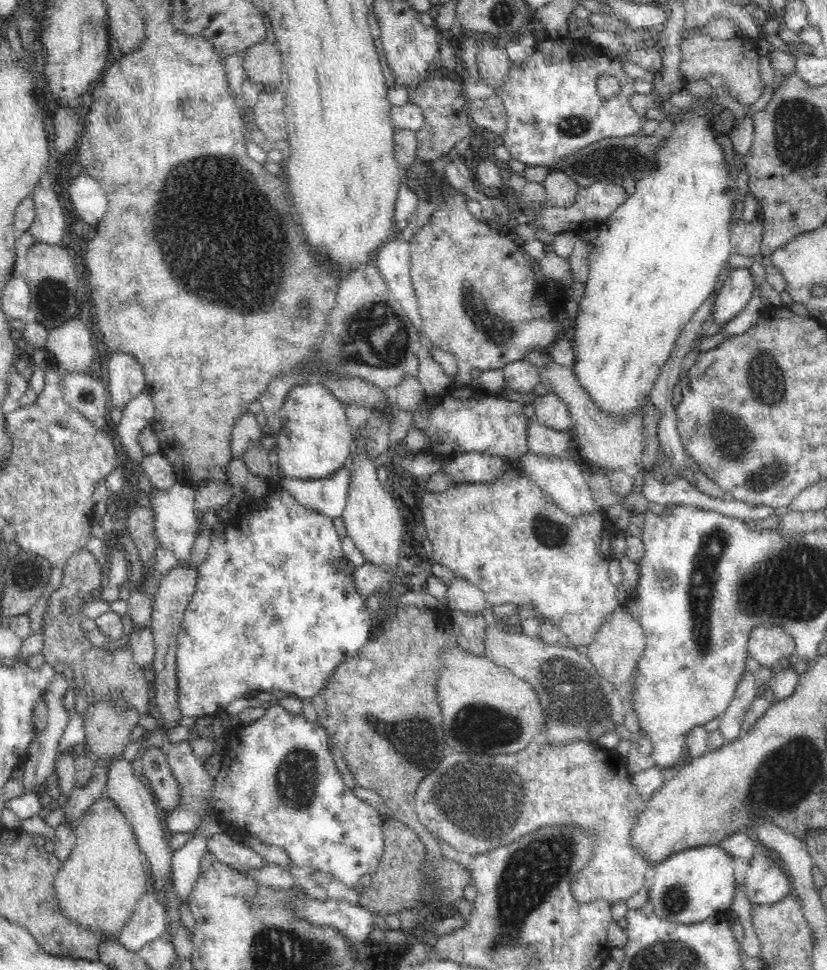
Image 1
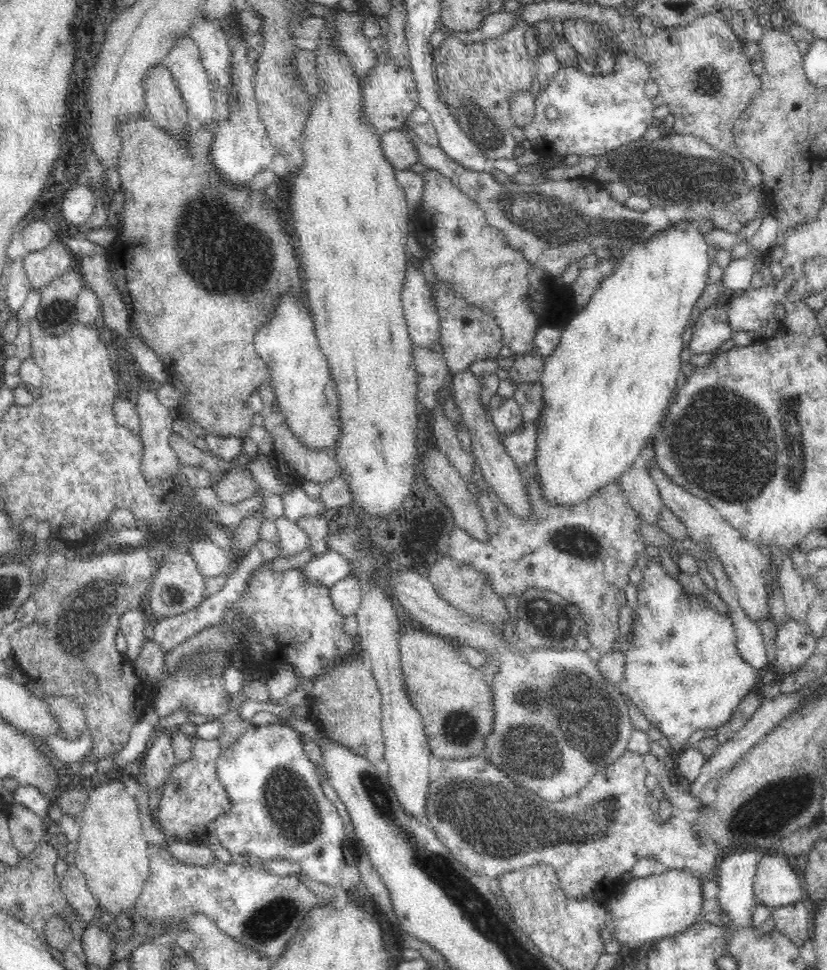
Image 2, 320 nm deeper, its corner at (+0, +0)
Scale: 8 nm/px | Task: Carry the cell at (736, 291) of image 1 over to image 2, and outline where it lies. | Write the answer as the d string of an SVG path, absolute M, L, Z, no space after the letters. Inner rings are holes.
M728 302L704 310L687 336L686 354L710 354L730 338Z

